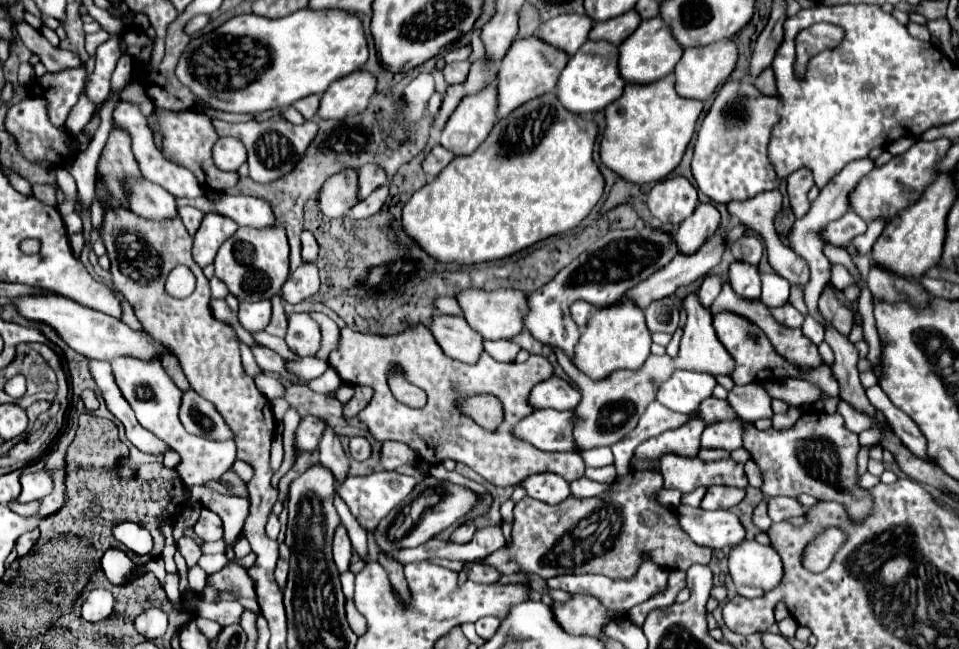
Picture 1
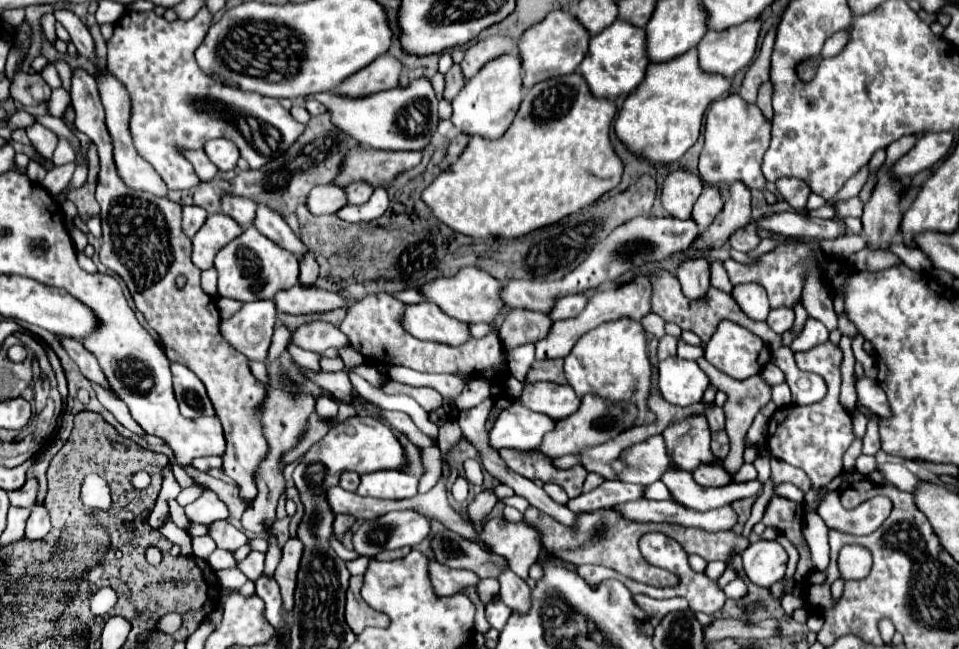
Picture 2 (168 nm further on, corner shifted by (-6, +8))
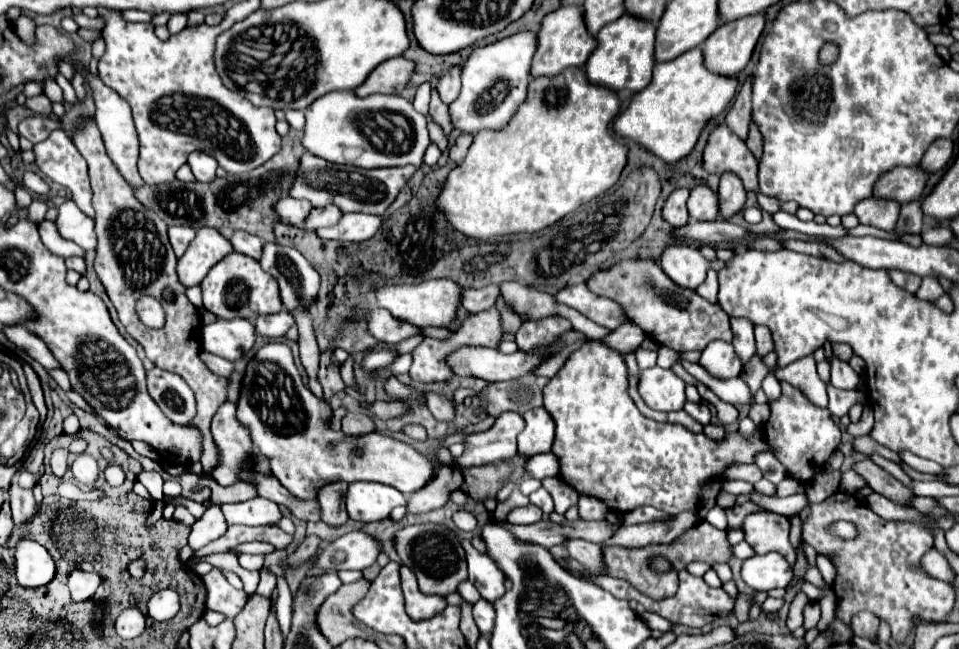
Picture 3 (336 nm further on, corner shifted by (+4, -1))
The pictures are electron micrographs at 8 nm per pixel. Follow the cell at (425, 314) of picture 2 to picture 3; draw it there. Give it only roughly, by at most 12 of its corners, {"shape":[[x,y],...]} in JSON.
{"shape":[[372,309],[368,333],[384,343],[422,335],[422,329]]}

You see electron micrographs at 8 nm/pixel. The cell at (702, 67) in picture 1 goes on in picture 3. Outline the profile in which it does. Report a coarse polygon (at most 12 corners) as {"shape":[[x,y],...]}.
{"shape":[[764,15],[720,25],[704,43],[704,67],[738,75],[764,29]]}

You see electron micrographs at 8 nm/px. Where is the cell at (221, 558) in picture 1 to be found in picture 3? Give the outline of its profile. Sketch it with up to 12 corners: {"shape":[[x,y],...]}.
{"shape":[[240,555],[238,561],[246,569],[260,571],[262,555]]}

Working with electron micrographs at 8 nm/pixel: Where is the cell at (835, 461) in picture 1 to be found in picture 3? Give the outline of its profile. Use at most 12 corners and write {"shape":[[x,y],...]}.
{"shape":[[780,381],[764,437],[788,477],[810,483],[842,431]]}

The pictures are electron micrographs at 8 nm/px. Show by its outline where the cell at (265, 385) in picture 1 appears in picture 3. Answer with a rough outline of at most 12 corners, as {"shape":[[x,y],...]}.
{"shape":[[218,319],[202,329],[202,347],[238,361],[256,343],[248,319]]}

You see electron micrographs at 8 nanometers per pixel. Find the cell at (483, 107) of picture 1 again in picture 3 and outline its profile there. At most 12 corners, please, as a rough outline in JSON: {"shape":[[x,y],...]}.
{"shape":[[536,33],[478,47],[454,129],[500,131],[526,99]]}

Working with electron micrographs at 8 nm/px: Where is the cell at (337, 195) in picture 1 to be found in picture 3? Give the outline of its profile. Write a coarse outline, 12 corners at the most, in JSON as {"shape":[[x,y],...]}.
{"shape":[[294,197],[276,203],[280,221],[304,227],[312,203]]}

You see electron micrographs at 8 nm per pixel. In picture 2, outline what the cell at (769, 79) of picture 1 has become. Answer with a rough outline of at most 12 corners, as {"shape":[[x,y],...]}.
{"shape":[[764,82],[758,90],[756,106],[772,120],[772,84]]}

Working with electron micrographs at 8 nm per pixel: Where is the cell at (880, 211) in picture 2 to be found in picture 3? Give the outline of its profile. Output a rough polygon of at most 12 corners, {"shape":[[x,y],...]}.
{"shape":[[896,165],[880,175],[872,197],[900,205],[926,185],[918,167]]}

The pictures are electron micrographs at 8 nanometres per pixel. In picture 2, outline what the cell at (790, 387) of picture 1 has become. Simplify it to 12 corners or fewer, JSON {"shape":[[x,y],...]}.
{"shape":[[698,358],[710,384],[722,390],[730,474],[742,466],[744,436],[754,416],[770,402],[760,378],[742,382]]}

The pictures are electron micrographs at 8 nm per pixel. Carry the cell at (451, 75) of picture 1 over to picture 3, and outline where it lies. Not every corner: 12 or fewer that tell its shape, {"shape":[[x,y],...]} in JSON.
{"shape":[[432,89],[430,117],[442,125],[446,135],[452,131],[448,107]]}

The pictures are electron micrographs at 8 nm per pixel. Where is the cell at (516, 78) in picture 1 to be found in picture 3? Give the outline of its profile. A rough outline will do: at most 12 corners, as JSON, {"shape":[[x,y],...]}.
{"shape":[[580,7],[542,19],[530,75],[582,67],[596,47]]}

